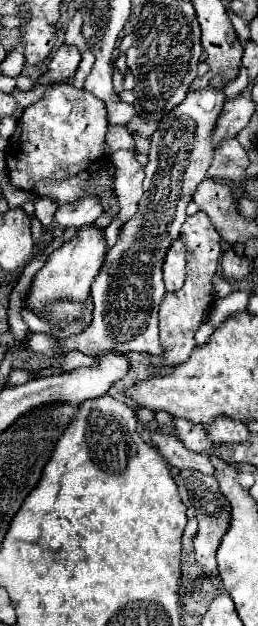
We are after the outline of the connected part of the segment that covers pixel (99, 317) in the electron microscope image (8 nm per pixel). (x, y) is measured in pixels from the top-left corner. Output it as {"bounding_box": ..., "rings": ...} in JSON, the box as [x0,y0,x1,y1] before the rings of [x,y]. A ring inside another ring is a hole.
{"bounding_box":[26,78,228,358],"rings":[[[214,78],[206,88],[186,96],[166,118],[150,140],[144,194],[138,202],[138,212],[122,226],[116,246],[106,252],[106,260],[92,282],[94,318],[82,332],[60,339],[46,333],[32,333],[26,349],[56,358],[71,350],[80,350],[86,356],[100,356],[108,350],[146,352],[152,356],[162,354],[158,340],[158,306],[166,292],[162,280],[162,264],[168,248],[180,236],[180,226],[186,220],[186,206],[192,200],[198,184],[206,178],[212,162],[212,132],[218,114],[226,102],[224,90],[214,84],[228,84],[224,78]]]}

